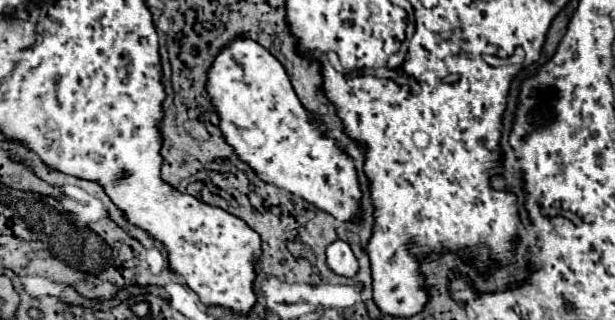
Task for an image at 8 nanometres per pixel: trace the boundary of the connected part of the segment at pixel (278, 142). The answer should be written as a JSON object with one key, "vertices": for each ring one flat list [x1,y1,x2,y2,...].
{"vertices":[[243,35,233,39,231,45,219,51,213,65,209,67,205,89,219,115,219,127,225,141,233,147,237,157,255,171,257,177,271,185,287,189,293,195,299,195,301,199,313,203,321,211,327,211,339,221,359,217,361,191,357,185,353,159,333,139,321,135,319,125,311,121,311,115,297,99,283,65,265,47]]}

